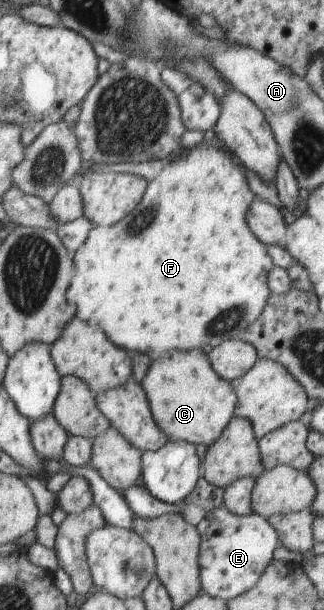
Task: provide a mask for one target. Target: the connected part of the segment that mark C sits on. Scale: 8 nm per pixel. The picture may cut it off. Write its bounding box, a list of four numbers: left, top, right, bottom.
[141,348,237,444]

